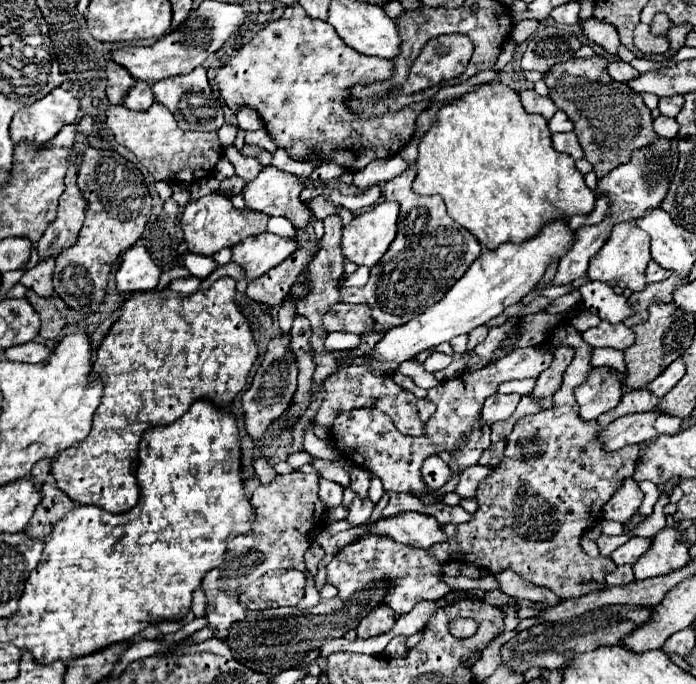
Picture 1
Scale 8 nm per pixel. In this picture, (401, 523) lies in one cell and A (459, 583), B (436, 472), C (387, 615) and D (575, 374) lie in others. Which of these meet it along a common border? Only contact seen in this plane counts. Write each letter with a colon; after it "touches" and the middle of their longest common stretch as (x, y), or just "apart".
A: apart
B: apart
C: apart
D: touches (443, 541)

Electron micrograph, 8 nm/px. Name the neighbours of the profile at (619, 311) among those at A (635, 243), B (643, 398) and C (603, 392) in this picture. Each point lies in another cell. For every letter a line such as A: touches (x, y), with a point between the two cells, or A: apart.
A: touches (597, 280)
B: apart
C: apart

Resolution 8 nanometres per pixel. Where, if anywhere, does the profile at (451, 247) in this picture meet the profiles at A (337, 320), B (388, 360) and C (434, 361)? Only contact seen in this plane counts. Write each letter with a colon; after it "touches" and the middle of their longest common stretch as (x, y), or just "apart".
A: touches (367, 308)
B: touches (440, 298)
C: apart

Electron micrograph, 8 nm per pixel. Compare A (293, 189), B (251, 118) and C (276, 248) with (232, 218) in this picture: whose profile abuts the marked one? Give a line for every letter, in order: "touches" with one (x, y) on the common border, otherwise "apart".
A: touches (259, 211)
B: apart
C: touches (249, 237)

